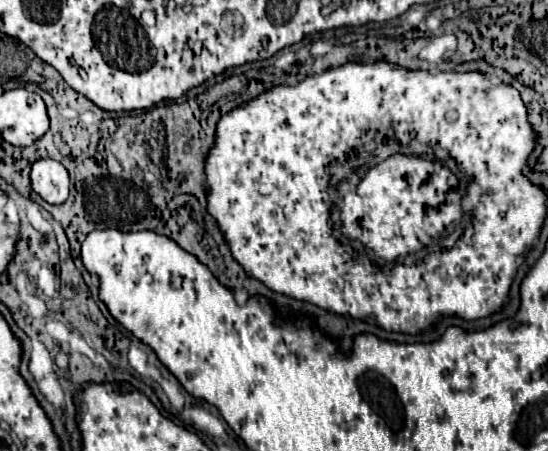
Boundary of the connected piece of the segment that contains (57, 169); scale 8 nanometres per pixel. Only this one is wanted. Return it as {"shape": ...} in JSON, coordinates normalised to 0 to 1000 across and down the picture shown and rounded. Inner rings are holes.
{"shape":[[[68,353],[57,370],[57,410],[86,450],[111,455],[126,437],[126,384],[100,353]]]}

